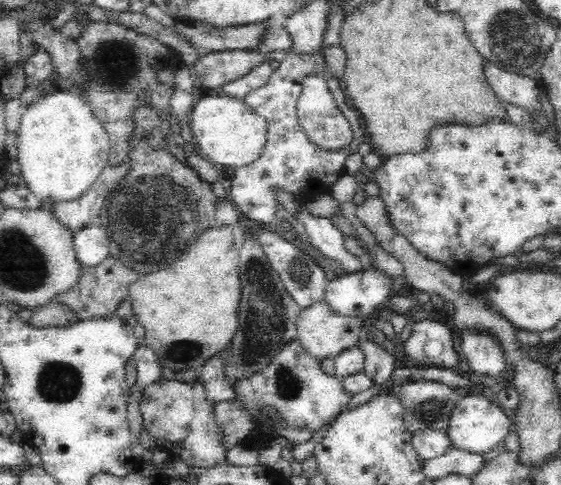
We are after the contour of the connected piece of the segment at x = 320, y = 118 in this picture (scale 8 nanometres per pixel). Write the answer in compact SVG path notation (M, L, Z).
M313 73L303 80L302 90L296 103L296 112L300 128L313 146L336 151L348 147L353 142L353 130L348 119L337 107L333 95L327 88L326 81L320 75Z

